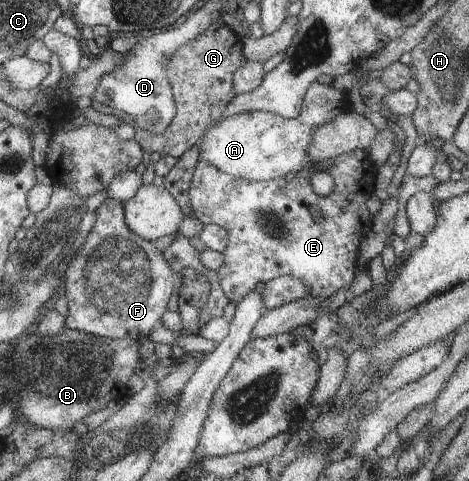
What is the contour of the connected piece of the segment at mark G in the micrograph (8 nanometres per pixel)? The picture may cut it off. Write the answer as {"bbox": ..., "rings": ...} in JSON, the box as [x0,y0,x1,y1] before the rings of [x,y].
{"bbox":[135,16,244,158],"rings":[[[221,16],[202,34],[182,45],[169,59],[167,78],[175,100],[172,122],[159,133],[136,130],[135,139],[144,151],[159,152],[180,158],[188,149],[198,144],[213,126],[225,117],[225,110],[238,96],[234,86],[234,74],[244,64],[243,48],[235,32],[221,22]]]}

